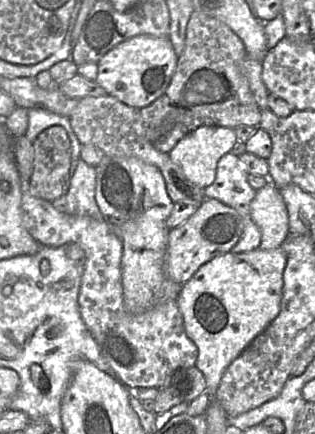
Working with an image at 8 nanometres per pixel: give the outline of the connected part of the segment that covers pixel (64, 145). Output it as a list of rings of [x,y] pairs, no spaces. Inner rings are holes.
[[[52,126],[41,132],[35,141],[34,168],[30,192],[53,202],[66,196],[70,188],[71,143],[61,126]]]

